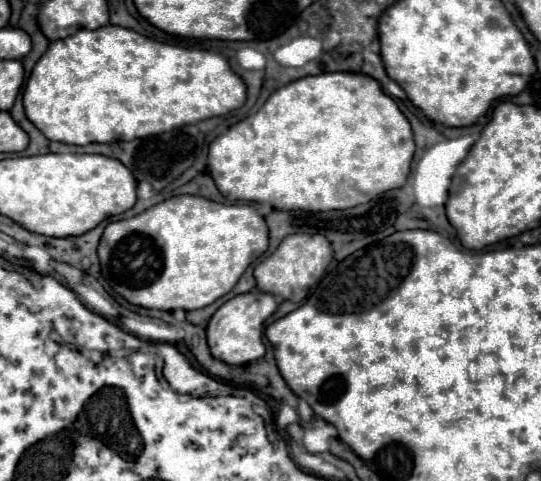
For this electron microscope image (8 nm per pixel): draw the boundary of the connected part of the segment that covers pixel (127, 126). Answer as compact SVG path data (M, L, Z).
M101 26L97 30L77 30L73 36L67 36L65 40L55 40L49 44L47 52L39 58L39 62L35 64L25 90L23 90L23 106L25 106L25 114L27 118L49 138L55 142L63 142L63 144L91 144L91 142L117 142L117 140L133 140L133 138L147 138L147 136L155 136L155 134L163 134L163 132L171 132L175 128L187 126L187 124L195 124L199 120L205 118L213 118L213 116L221 116L227 114L235 108L239 108L245 102L245 84L243 80L231 72L229 62L221 56L221 54L213 54L207 50L193 50L193 48L181 48L181 46L171 46L171 44L163 44L163 42L155 42L147 36L141 36L133 30L121 28L121 26Z

